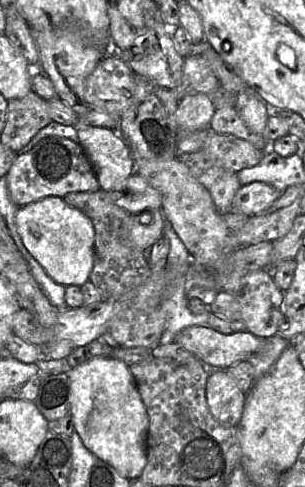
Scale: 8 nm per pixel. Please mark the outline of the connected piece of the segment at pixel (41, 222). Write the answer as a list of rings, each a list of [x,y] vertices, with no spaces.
[[[45,197],[19,207],[16,225],[22,243],[45,272],[63,286],[81,286],[93,267],[95,231],[91,220],[60,197]]]

